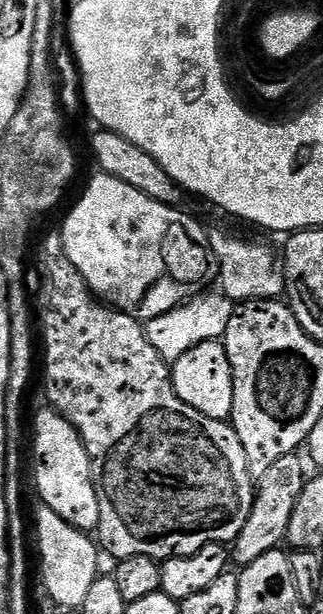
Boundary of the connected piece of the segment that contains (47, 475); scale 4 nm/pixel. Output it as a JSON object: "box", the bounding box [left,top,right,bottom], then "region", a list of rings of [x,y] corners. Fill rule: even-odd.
{"box":[31,409,99,533],"region":[[[46,409],[37,415],[33,427],[31,423],[31,439],[33,435],[33,471],[37,474],[37,491],[41,494],[40,502],[51,508],[67,525],[86,533],[96,532],[99,525],[99,497],[93,480],[93,462],[89,460],[87,449],[79,437],[79,433],[55,410]]]}

